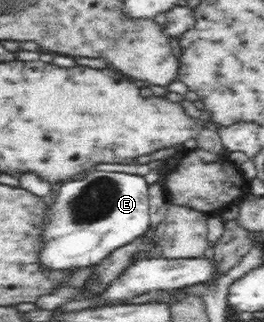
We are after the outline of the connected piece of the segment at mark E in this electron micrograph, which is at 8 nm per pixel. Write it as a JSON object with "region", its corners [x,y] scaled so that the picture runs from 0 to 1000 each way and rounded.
{"region":[[[345,531],[311,559],[250,559],[155,677],[144,842],[269,851],[390,820],[432,783],[534,736],[576,686],[561,655],[561,568],[542,547]]]}

